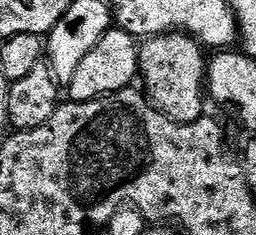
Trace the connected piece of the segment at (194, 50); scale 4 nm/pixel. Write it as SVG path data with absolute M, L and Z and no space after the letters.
M167 32L164 36L144 39L142 44L138 49L139 76L153 107L178 124L191 124L204 119L203 96L205 100L209 56L203 45L186 32Z

